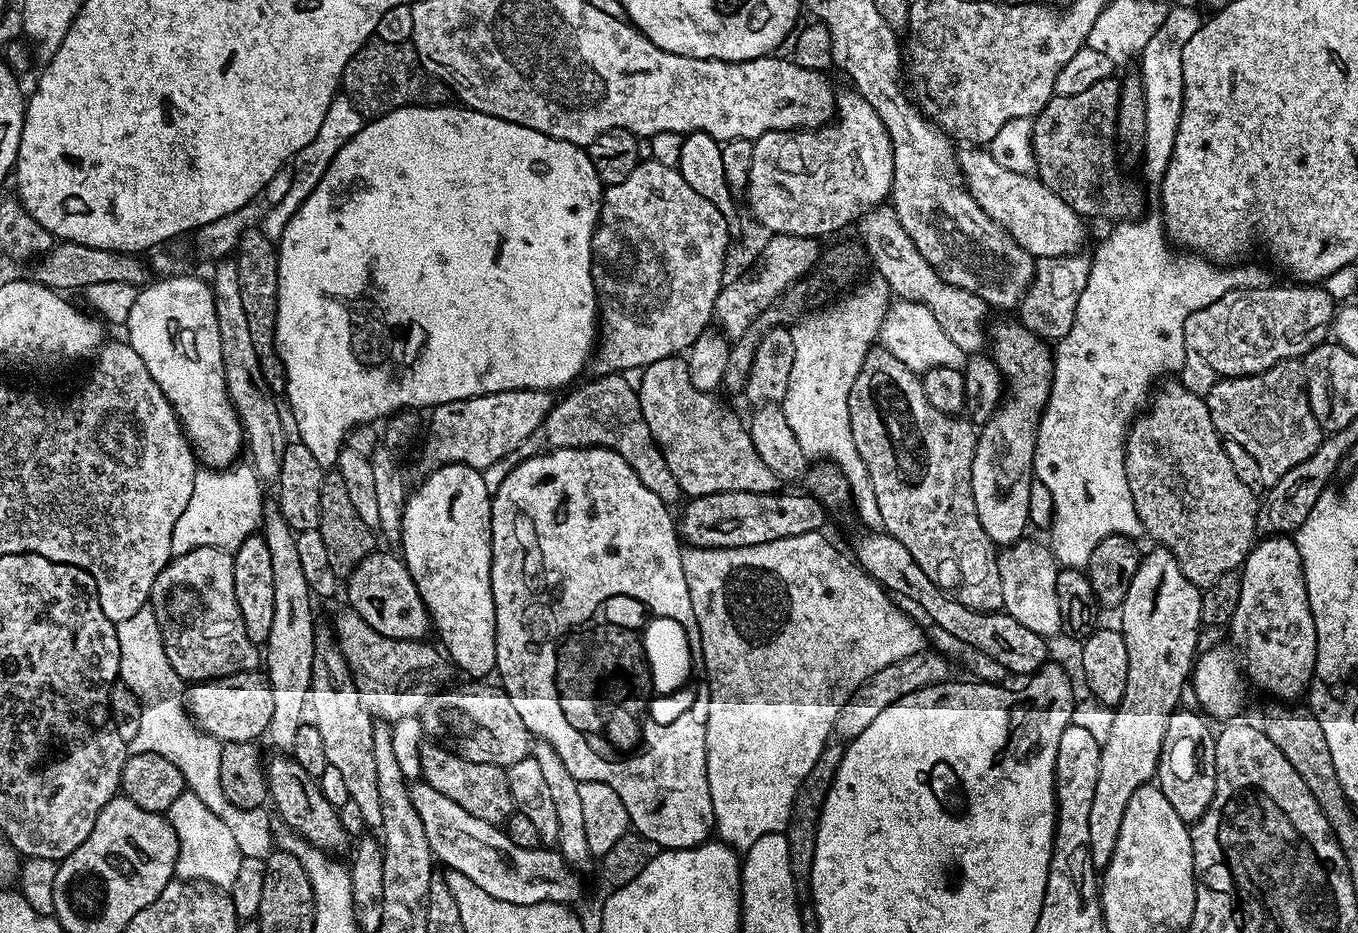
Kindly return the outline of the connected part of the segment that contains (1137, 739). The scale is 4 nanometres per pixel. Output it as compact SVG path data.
M1159 546L1153 547L1153 552L1145 551L1143 555L1140 557L1140 565L1138 566L1138 570L1134 574L1134 582L1130 582L1130 590L1126 590L1126 598L1122 603L1120 603L1120 607L1118 609L1118 615L1120 615L1120 624L1118 623L1118 630L1123 634L1124 641L1126 642L1126 654L1128 655L1128 673L1126 674L1126 694L1122 694L1122 702L1119 706L1113 711L1112 714L1112 725L1110 726L1110 734L1106 738L1106 742L1101 744L1100 746L1100 769L1098 770L1098 786L1094 786L1094 803L1090 806L1090 858L1092 859L1092 864L1098 870L1103 870L1108 867L1108 863L1110 862L1112 855L1114 854L1114 846L1118 842L1118 830L1122 827L1122 818L1126 815L1126 806L1130 803L1130 798L1133 797L1134 792L1138 790L1140 786L1143 784L1151 784L1153 783L1156 768L1160 764L1160 755L1162 754L1162 738L1166 738L1166 722L1170 722L1170 714L1175 712L1178 705L1181 703L1180 695L1183 694L1184 688L1186 692L1186 685L1189 683L1190 677L1194 671L1194 665L1198 659L1198 651L1196 652L1196 643L1200 640L1200 631L1202 631L1202 625L1200 623L1200 593L1201 589L1196 587L1194 582L1190 582L1190 578L1186 578L1186 574L1182 574L1182 570L1178 566L1178 562L1174 558L1174 554L1170 554L1170 550L1168 548L1161 548Z

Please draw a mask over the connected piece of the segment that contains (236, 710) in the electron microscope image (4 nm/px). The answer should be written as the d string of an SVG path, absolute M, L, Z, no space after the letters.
M257 670L193 683L186 692L186 707L196 727L225 745L230 742L259 741L259 736L267 733L274 701L267 676Z

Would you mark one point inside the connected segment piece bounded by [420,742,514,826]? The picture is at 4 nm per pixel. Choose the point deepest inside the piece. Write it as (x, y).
(482, 790)

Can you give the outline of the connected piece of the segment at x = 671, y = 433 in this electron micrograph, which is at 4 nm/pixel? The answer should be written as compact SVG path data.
M667 356L653 364L647 364L639 373L640 384L638 380L638 391L640 393L640 405L642 406L642 418L646 418L646 426L650 426L650 434L654 438L654 442L659 446L660 453L666 458L666 466L670 468L670 474L674 474L674 478L678 482L681 493L685 497L709 496L715 492L774 492L777 491L778 481L774 473L770 470L770 466L766 466L766 462L762 462L762 458L758 458L758 450L754 450L754 442L751 434L748 433L745 421L740 421L726 405L720 400L715 400L716 396L711 392L703 392L694 388L694 383L690 380L688 373L688 361L680 356Z

